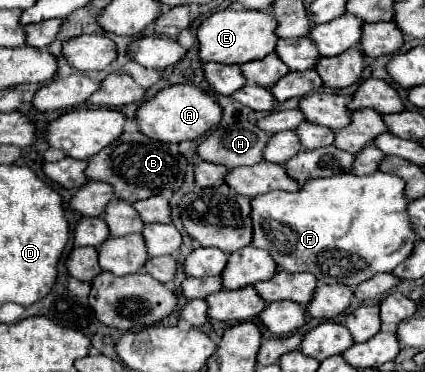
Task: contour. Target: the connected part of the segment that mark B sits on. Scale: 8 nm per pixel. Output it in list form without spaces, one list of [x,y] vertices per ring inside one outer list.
[[[125,132],[123,136],[119,136],[119,140],[115,140],[89,160],[85,174],[89,180],[109,182],[115,188],[115,196],[133,204],[151,196],[171,198],[185,180],[187,164],[187,158],[179,152],[179,144],[155,142],[143,132]]]

